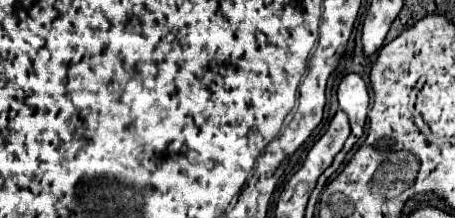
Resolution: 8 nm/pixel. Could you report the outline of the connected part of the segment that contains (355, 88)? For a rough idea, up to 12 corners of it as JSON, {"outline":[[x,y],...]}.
{"outline":[[357,73],[343,77],[337,97],[349,115],[351,135],[331,177],[361,139],[369,113],[367,83]]}

